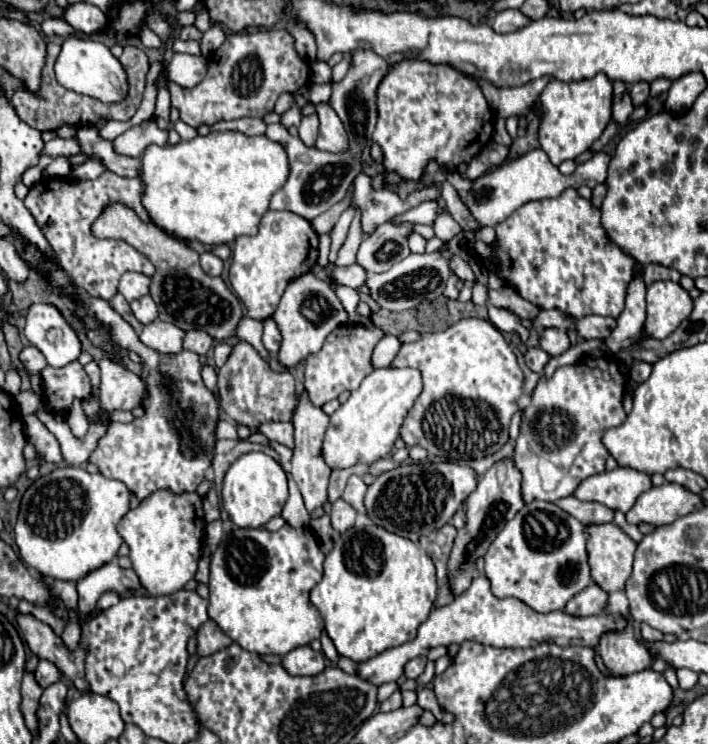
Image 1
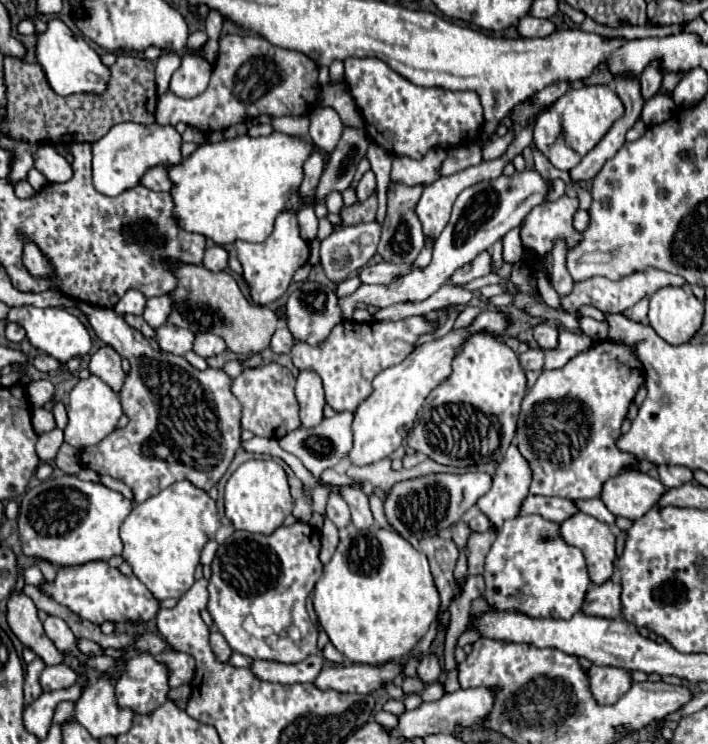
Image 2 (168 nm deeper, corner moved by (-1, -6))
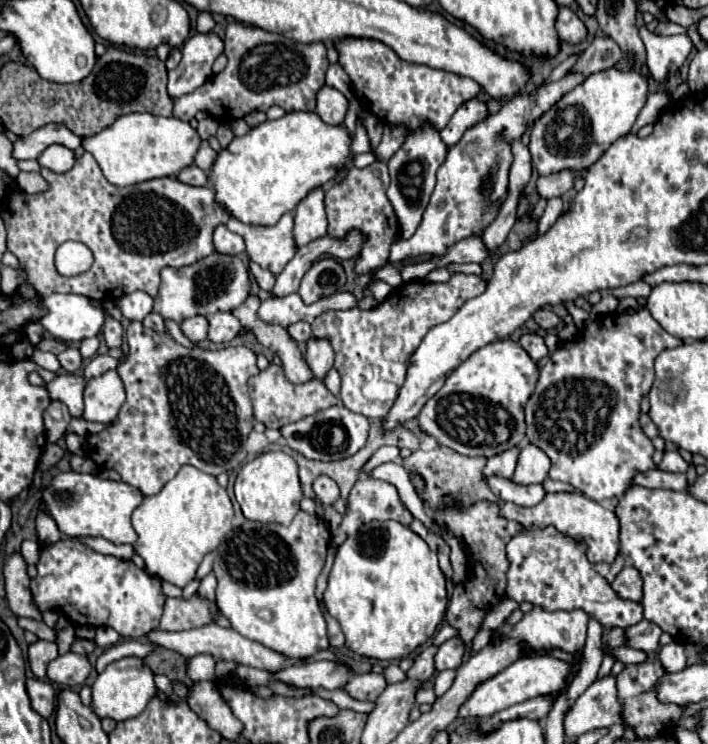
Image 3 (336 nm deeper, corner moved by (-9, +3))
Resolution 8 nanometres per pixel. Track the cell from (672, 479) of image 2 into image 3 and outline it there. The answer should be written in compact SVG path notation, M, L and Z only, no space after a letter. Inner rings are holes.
M667 451L663 455L663 461L657 465L661 471L671 471L671 473L685 473L689 469L689 463L675 451Z

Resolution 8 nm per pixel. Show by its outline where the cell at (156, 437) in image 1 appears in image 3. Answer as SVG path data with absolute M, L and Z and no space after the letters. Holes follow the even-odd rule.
M137 321L127 327L127 343L129 355L121 359L115 369L123 381L127 399L109 427L87 437L87 457L99 467L115 469L125 483L137 487L143 495L159 493L183 465L193 465L209 475L235 469L247 455L245 443L255 425L247 381L259 373L257 355L243 345L189 349L179 345L169 333L155 333Z

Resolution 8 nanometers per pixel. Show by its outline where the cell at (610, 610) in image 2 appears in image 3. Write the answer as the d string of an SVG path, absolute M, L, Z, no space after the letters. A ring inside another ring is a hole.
M629 565L623 567L611 585L623 599L631 599L631 601L643 599L643 581L639 581L639 571L635 567Z

